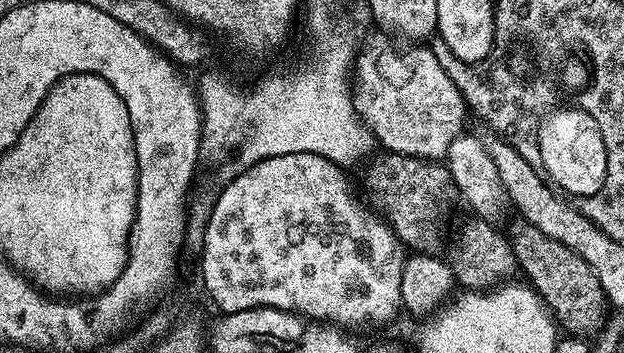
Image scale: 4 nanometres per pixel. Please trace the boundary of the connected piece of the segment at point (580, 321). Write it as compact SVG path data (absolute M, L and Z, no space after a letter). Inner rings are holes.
M516 218L506 232L510 237L517 269L524 271L523 279L547 304L563 331L582 337L599 332L606 319L606 297L594 270L590 270L590 266L586 266L586 262L574 254L574 250L562 246L562 242L550 238L550 234L542 234L538 226L523 218Z

